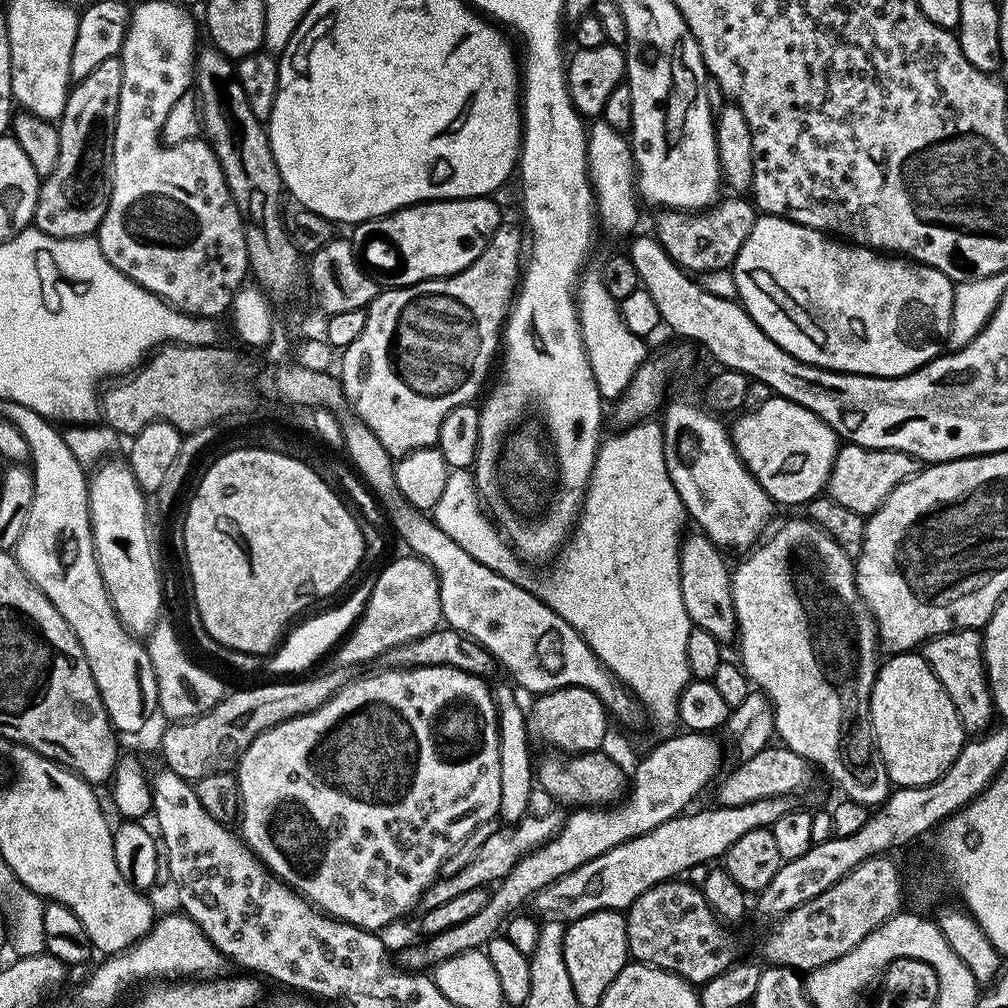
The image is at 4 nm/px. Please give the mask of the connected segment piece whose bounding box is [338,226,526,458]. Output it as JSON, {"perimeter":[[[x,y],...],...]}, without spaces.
{"perimeter":[[[502,226],[492,236],[487,250],[466,270],[462,270],[456,276],[447,276],[441,280],[427,280],[421,284],[415,284],[409,288],[390,288],[381,291],[380,297],[367,308],[368,317],[366,318],[366,330],[354,342],[354,346],[343,349],[344,365],[338,368],[338,376],[343,381],[345,398],[351,405],[351,409],[356,416],[362,420],[377,436],[379,442],[393,458],[403,458],[412,452],[417,452],[423,448],[435,448],[440,442],[440,431],[442,424],[449,418],[454,410],[464,405],[471,405],[484,388],[484,383],[488,380],[488,375],[492,372],[492,363],[497,363],[498,357],[502,352],[502,337],[505,331],[505,324],[508,321],[509,311],[513,306],[518,295],[518,289],[522,283],[522,257],[526,252],[526,240],[520,237],[520,232],[516,228]]]}

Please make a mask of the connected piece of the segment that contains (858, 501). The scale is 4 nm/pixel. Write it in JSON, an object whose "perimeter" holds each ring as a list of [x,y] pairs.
{"perimeter":[[[845,443],[836,456],[832,467],[832,478],[828,481],[827,495],[855,514],[865,518],[873,516],[894,494],[899,484],[912,479],[918,471],[918,462],[904,452],[883,452],[873,448],[863,448],[857,444]]]}

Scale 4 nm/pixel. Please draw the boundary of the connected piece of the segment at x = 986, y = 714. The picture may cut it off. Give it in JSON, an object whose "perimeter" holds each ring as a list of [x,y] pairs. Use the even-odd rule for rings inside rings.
{"perimeter":[[[962,630],[935,636],[923,645],[922,655],[934,670],[938,682],[942,682],[946,694],[950,694],[950,702],[954,702],[954,710],[958,710],[965,733],[987,733],[987,728],[991,726],[992,719],[997,719],[998,713],[988,685],[988,668],[984,665],[983,635],[977,630]]]}

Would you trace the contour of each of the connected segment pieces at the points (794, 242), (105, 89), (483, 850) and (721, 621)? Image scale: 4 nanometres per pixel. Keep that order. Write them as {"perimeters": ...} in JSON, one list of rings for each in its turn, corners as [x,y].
{"perimeters":[[[[761,215],[757,219],[750,238],[746,238],[746,244],[742,246],[742,250],[736,256],[731,271],[737,282],[740,304],[748,310],[776,308],[776,328],[769,327],[767,329],[768,336],[774,342],[778,342],[778,346],[782,346],[782,350],[786,350],[786,354],[798,358],[804,364],[815,368],[825,368],[831,372],[847,372],[850,376],[877,376],[880,380],[897,380],[910,375],[911,372],[917,372],[919,368],[925,368],[930,361],[936,360],[945,351],[954,318],[956,285],[950,278],[946,278],[946,274],[933,268],[927,268],[924,264],[915,263],[907,258],[893,258],[891,255],[881,254],[870,248],[841,242],[831,235],[796,224],[793,220],[783,220],[781,216]]],[[[119,58],[102,62],[90,78],[79,81],[68,94],[68,105],[58,122],[61,154],[57,169],[40,185],[35,227],[59,240],[95,237],[108,213],[112,197],[110,153],[116,133],[116,119],[122,102],[124,67]]],[[[552,812],[549,816],[529,814],[519,824],[504,830],[508,832],[495,831],[490,838],[490,842],[486,842],[486,846],[479,848],[475,853],[476,857],[457,876],[445,875],[443,878],[437,879],[432,889],[428,891],[426,897],[427,907],[446,906],[446,902],[458,898],[458,894],[470,894],[470,890],[499,885],[501,881],[510,875],[518,863],[526,859],[536,849],[543,847],[549,841],[555,840],[560,835],[560,830],[565,821],[565,813],[560,812]]],[[[695,535],[687,537],[680,553],[682,602],[695,627],[706,630],[706,634],[714,634],[714,638],[722,646],[735,645],[738,640],[738,629],[732,601],[732,577],[730,568],[724,565],[725,553],[712,543],[709,536]]]]}

